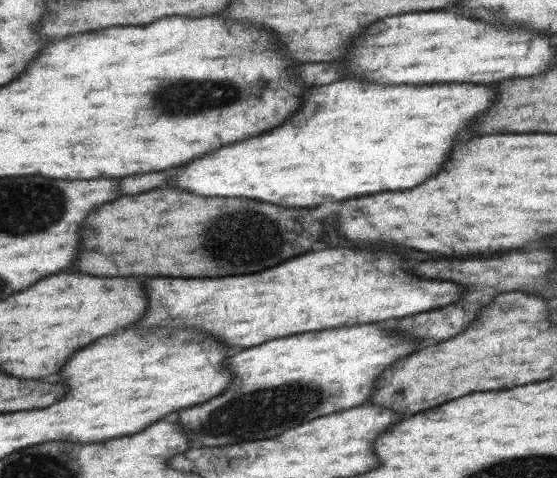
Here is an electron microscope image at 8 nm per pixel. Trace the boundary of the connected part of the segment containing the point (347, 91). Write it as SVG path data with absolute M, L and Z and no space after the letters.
M338 80L326 86L314 86L310 88L310 92L306 92L306 104L302 104L302 108L298 108L298 116L294 116L294 120L288 120L286 124L282 124L282 128L274 128L274 132L266 132L266 136L254 138L254 140L244 140L242 144L230 144L230 148L220 148L218 152L210 152L210 156L200 156L196 160L196 164L184 164L182 168L178 168L178 172L172 178L172 186L178 186L182 190L194 192L198 196L222 196L222 198L252 198L252 200L262 200L262 202L270 202L270 204L282 204L282 206L290 206L290 208L312 208L312 206L320 206L324 202L328 202L328 198L332 200L344 200L344 198L356 198L356 196L368 196L368 194L376 194L376 192L392 192L392 190L408 190L414 188L418 184L422 184L426 178L434 176L440 166L446 162L452 146L456 140L468 140L474 134L470 132L470 122L478 116L484 114L484 108L490 108L492 102L496 98L496 90L492 86L476 86L476 84L434 84L434 86L408 86L408 84L400 84L400 86L380 86L380 84L366 84L366 82L358 82L358 80Z

